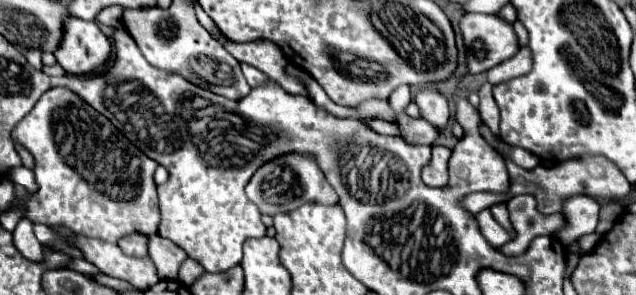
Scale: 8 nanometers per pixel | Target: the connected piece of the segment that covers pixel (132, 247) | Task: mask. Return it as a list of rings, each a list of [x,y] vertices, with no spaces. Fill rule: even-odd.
[[[129,234],[119,240],[119,248],[129,256],[145,256],[147,254],[147,238],[143,234]]]

